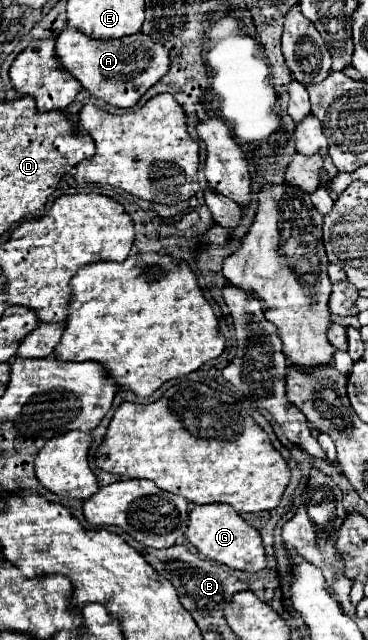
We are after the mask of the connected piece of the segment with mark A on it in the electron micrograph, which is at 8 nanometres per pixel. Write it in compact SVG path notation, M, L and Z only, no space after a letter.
M65 27L57 37L57 59L81 85L99 101L115 107L133 107L141 95L151 89L171 67L169 51L159 41L153 41L145 33L135 33L121 39L91 39L77 33L73 27Z

